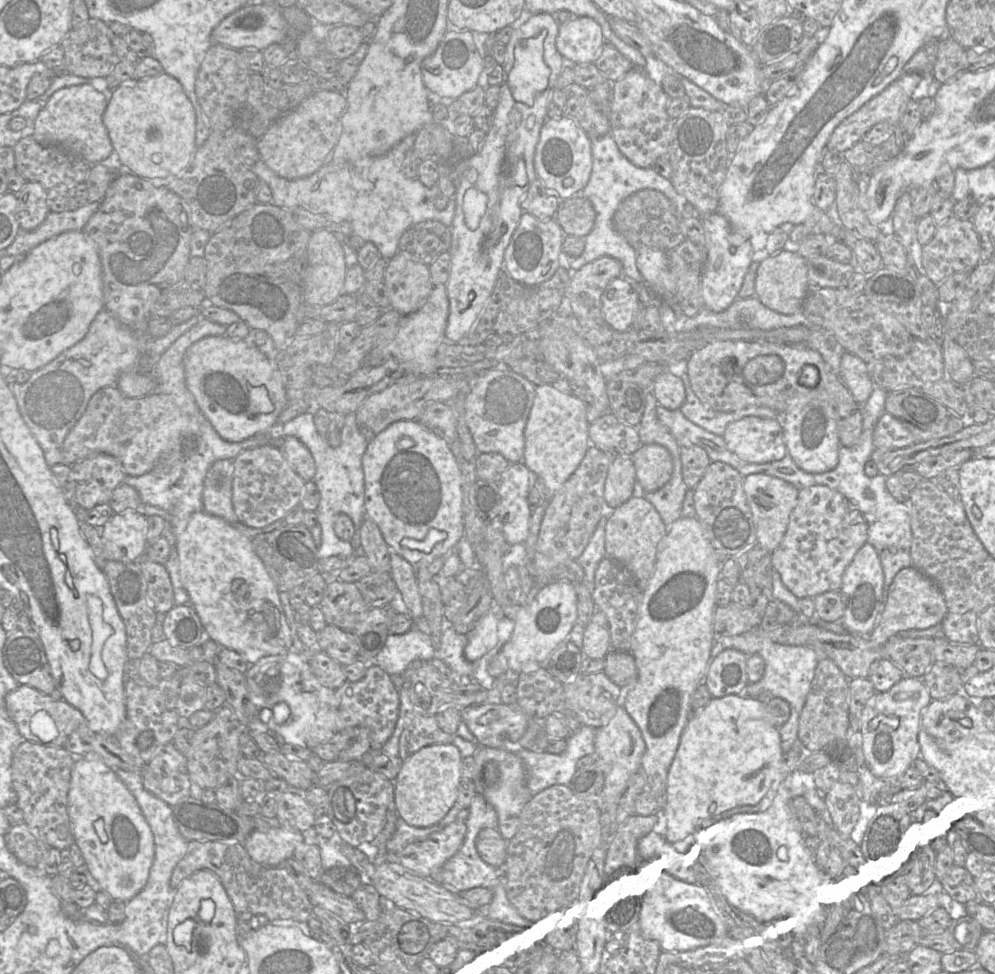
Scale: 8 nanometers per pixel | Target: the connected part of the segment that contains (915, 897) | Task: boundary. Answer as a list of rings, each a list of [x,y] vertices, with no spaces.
[[[936,878],[923,893],[914,894],[911,892],[899,906],[892,906],[893,914],[900,920],[919,920],[939,906],[938,893],[941,890],[944,888]]]

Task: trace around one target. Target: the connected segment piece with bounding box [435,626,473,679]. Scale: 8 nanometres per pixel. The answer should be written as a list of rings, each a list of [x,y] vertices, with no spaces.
[[[448,626],[435,654],[435,657],[443,660],[462,679],[473,677],[473,663],[469,662],[464,654],[467,642],[468,636],[466,634],[457,633],[452,626]]]

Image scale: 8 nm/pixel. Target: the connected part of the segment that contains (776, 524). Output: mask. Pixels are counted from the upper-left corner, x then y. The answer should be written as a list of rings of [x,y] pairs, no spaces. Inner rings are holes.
[[[765,474],[745,476],[743,488],[754,519],[757,543],[772,552],[787,531],[790,515],[797,505],[799,489],[787,481]]]

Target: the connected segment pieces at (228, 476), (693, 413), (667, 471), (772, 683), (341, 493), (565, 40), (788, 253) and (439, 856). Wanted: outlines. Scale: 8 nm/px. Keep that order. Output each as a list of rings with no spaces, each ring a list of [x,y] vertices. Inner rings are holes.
[[[232,459],[218,460],[210,467],[204,481],[203,510],[205,512],[224,519],[251,539],[287,525],[284,519],[279,519],[261,530],[252,530],[252,527],[241,523],[233,506],[233,477],[234,460]]]
[[[687,371],[680,378],[684,383],[686,397],[685,402],[679,410],[688,420],[708,432],[722,436],[730,423],[748,416],[781,419],[782,415],[764,406],[750,406],[732,412],[716,411],[708,405],[703,404],[695,395],[691,388]]]
[[[659,444],[642,445],[632,456],[636,481],[645,492],[662,488],[671,478],[673,461],[669,451]]]
[[[745,632],[735,636],[716,639],[711,649],[710,663],[720,652],[729,648],[742,651],[746,655],[759,654],[765,662],[763,677],[756,683],[748,682],[746,686],[748,698],[758,700],[761,694],[771,694],[773,697],[782,698],[789,703],[790,717],[779,727],[781,749],[785,755],[798,739],[799,718],[820,659],[819,654],[806,646],[778,644],[768,637],[758,636],[753,632]]]
[[[306,412],[283,425],[284,436],[294,436],[304,443],[310,450],[316,465],[313,481],[320,493],[320,502],[316,509],[318,524],[321,527],[321,545],[318,548],[320,559],[331,556],[352,556],[355,552],[364,555],[361,549],[360,527],[365,514],[364,501],[364,473],[362,457],[369,441],[358,429],[355,414],[345,415],[345,423],[341,430],[341,443],[338,447],[331,447],[321,436],[314,423],[314,414]],[[339,514],[348,515],[353,521],[355,533],[351,541],[344,541],[337,537],[334,523]]]
[[[576,16],[559,27],[556,48],[565,62],[594,63],[605,45],[601,26],[588,16]]]
[[[783,249],[769,255],[757,268],[755,296],[766,307],[779,313],[790,315],[801,311],[810,289],[806,259],[794,249]]]
[[[455,820],[426,840],[411,843],[400,852],[373,848],[373,855],[382,856],[389,863],[398,864],[408,872],[436,882],[435,878],[443,865],[461,848],[466,831],[466,824]]]

